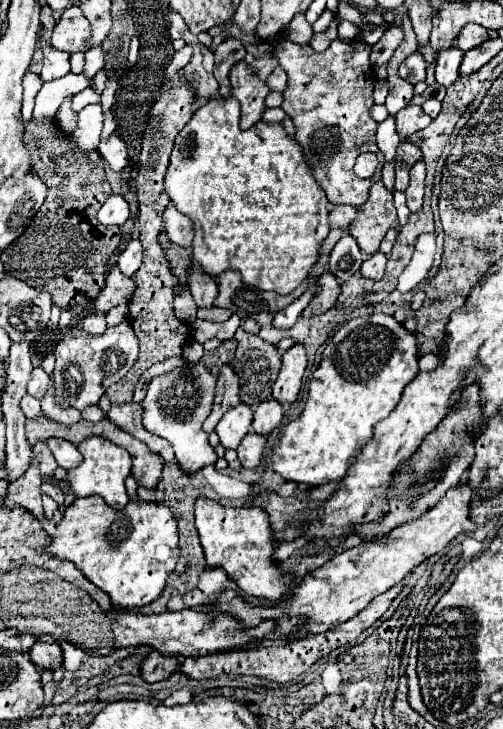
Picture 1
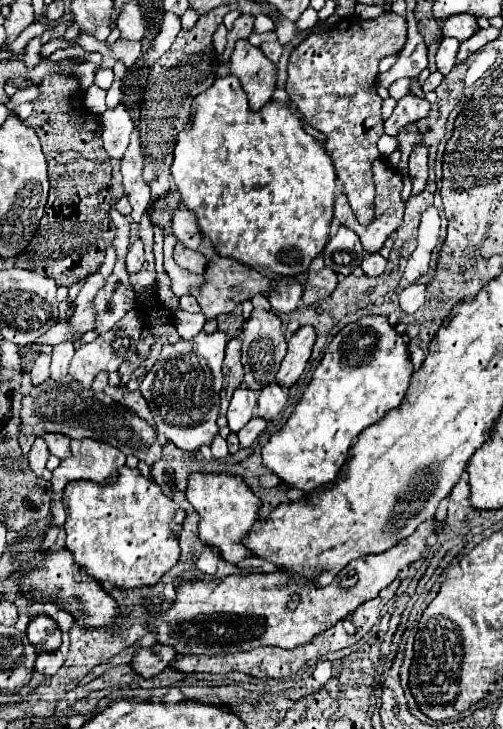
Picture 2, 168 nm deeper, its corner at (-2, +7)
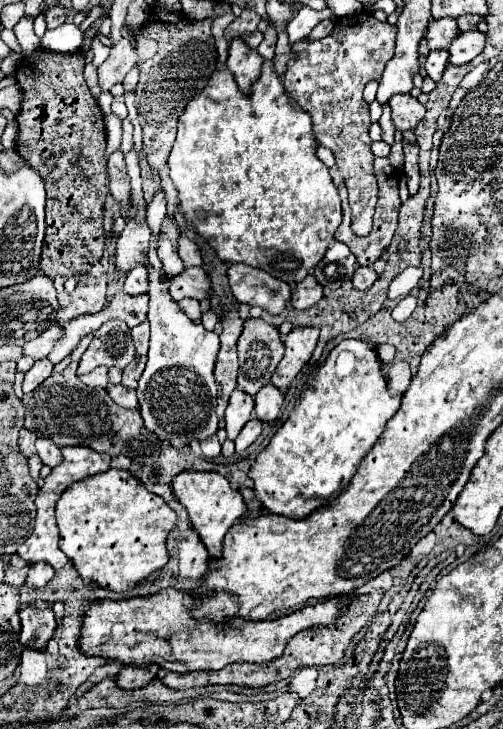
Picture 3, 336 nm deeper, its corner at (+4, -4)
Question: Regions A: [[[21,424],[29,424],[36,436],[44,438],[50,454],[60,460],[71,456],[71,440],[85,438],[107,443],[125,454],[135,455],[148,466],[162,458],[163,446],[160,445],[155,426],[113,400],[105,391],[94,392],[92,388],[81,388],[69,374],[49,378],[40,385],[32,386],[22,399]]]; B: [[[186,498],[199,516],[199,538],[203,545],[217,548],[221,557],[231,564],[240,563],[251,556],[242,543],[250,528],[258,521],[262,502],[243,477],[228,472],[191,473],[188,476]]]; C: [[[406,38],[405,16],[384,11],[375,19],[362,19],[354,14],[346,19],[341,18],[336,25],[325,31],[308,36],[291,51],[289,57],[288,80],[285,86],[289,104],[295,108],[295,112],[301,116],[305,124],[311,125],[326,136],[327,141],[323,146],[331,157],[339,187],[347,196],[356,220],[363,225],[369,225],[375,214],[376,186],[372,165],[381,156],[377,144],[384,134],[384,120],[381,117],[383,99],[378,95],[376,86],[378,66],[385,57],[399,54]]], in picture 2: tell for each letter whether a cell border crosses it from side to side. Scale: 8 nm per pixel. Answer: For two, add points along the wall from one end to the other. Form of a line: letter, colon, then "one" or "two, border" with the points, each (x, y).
A: two, border (42, 436), (48, 432), (59, 432), (71, 439)
B: one
C: one

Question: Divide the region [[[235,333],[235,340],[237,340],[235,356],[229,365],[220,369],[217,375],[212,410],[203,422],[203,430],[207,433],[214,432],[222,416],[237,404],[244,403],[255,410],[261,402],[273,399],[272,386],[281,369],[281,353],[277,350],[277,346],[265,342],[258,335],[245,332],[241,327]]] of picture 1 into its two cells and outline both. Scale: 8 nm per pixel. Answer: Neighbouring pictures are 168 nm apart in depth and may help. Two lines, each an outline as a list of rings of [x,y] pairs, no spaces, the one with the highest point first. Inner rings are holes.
[[[241,327],[235,333],[237,348],[235,356],[229,362],[229,365],[239,378],[241,403],[255,410],[261,402],[273,399],[272,386],[275,380],[277,380],[279,370],[281,369],[281,353],[277,350],[276,345],[270,344],[268,341],[265,342],[258,335],[255,336],[252,333],[245,332]]]
[[[230,365],[223,366],[217,375],[212,410],[206,421],[203,422],[204,432],[214,432],[222,416],[241,403],[239,389],[239,378],[234,369]]]

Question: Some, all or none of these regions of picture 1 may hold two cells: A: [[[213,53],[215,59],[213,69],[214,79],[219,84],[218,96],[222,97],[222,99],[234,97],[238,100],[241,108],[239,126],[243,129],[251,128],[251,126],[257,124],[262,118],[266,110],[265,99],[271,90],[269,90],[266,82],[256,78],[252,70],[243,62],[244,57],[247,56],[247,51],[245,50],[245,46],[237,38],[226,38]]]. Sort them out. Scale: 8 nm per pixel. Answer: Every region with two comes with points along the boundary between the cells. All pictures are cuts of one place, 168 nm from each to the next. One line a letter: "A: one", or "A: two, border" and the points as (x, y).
A: two, border (242, 61), (240, 60), (228, 72), (231, 96)

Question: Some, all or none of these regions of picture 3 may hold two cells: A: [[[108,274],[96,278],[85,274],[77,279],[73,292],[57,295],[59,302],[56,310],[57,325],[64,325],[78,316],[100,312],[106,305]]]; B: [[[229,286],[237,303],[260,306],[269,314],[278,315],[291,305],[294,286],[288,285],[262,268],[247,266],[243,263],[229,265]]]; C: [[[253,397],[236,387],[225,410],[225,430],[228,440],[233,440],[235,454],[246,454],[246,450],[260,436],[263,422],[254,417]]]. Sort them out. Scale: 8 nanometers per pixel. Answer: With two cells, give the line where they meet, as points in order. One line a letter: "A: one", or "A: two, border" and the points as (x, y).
A: one
B: one
C: two, border (253, 416), (241, 428), (234, 440)

